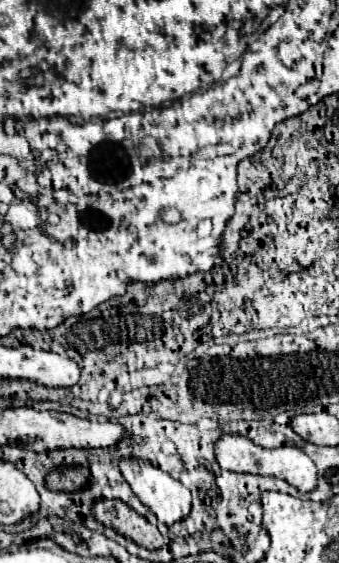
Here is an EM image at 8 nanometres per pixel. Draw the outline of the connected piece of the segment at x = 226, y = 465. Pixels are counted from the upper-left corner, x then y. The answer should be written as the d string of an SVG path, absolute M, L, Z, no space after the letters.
M225 433L215 441L215 457L221 469L237 471L237 473L253 473L253 475L271 475L295 485L299 491L311 491L317 483L317 467L315 463L297 447L279 447L265 449L255 445L249 437L239 433Z

